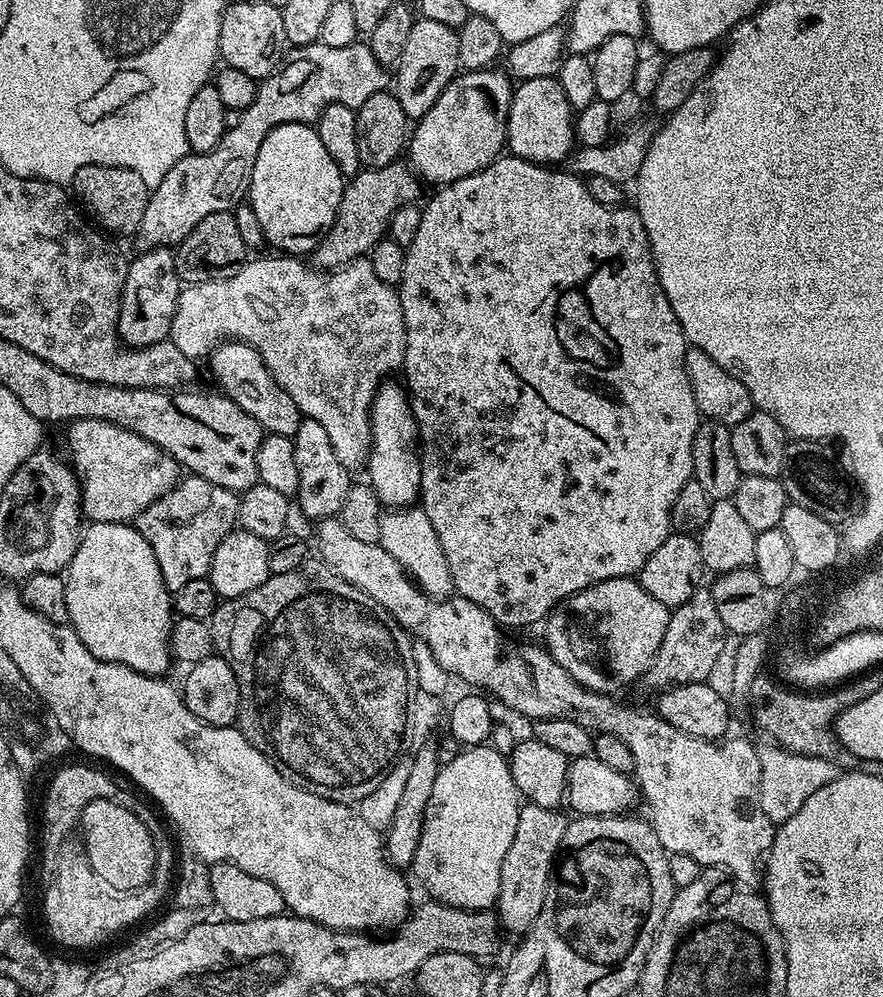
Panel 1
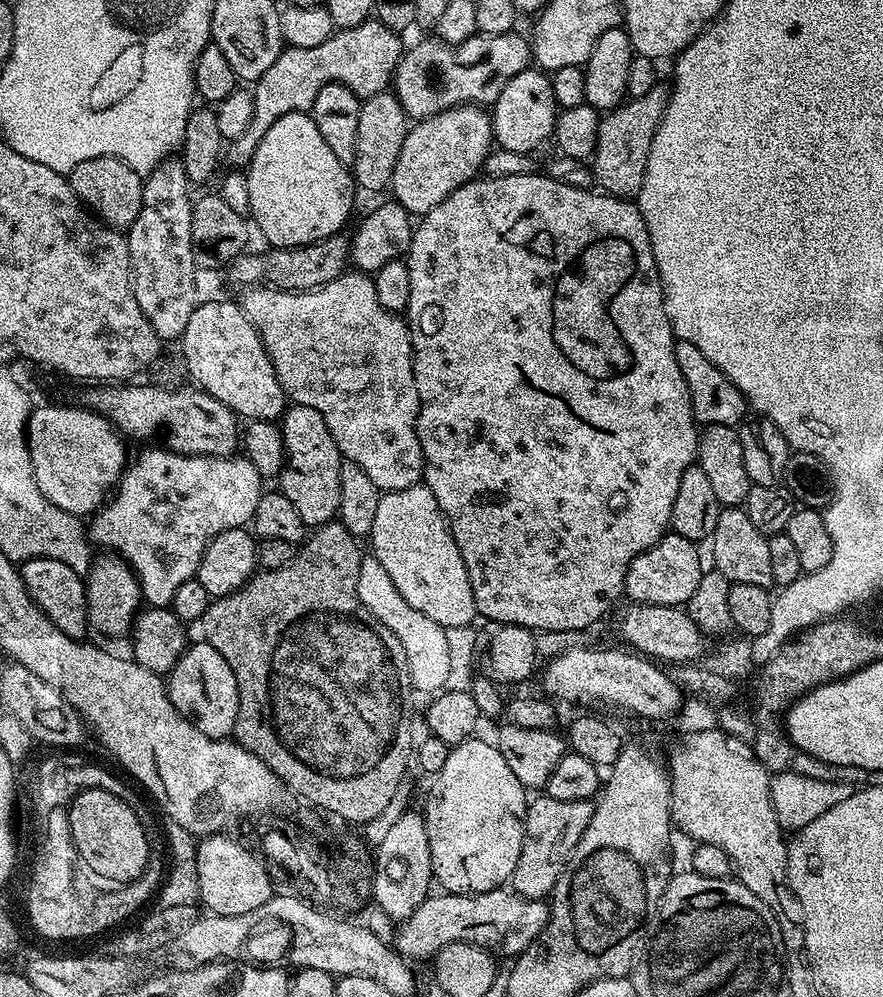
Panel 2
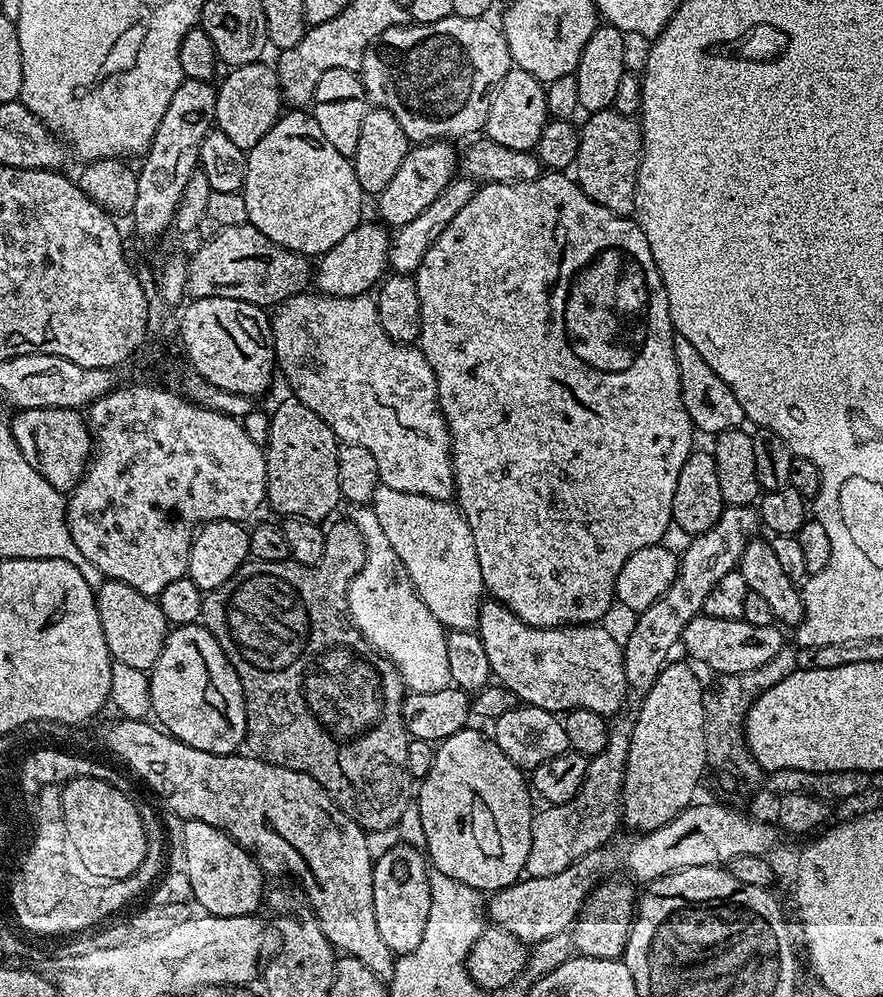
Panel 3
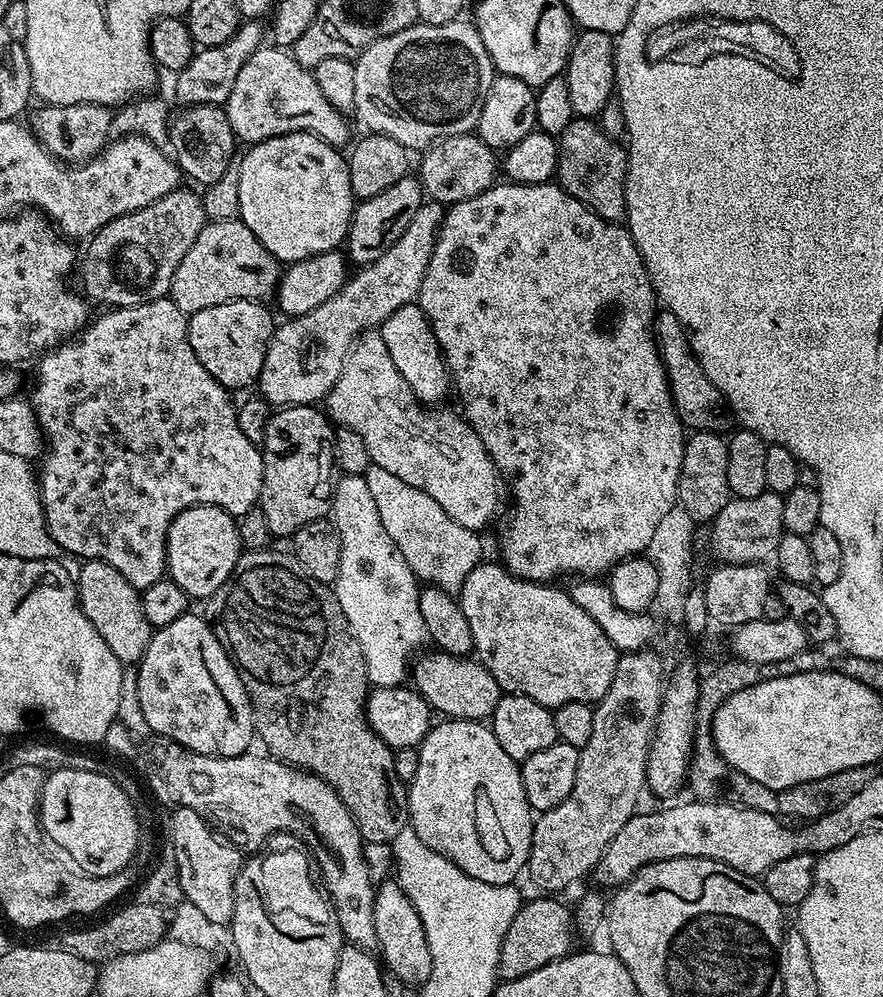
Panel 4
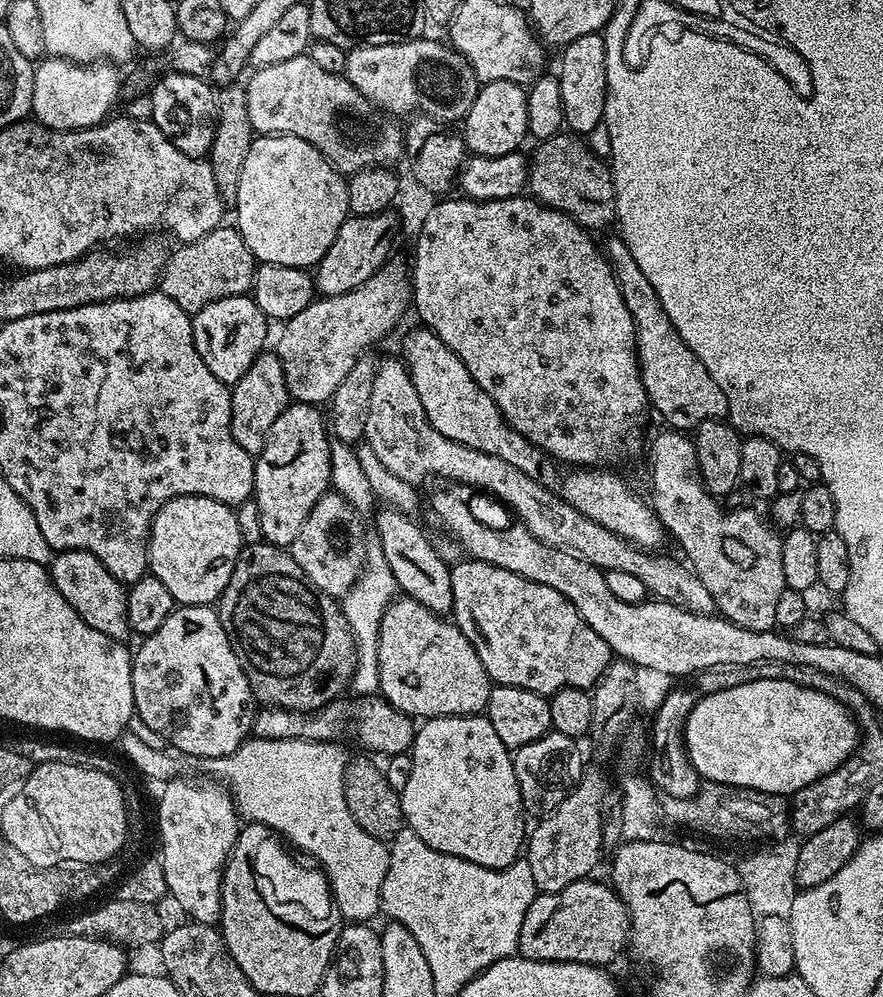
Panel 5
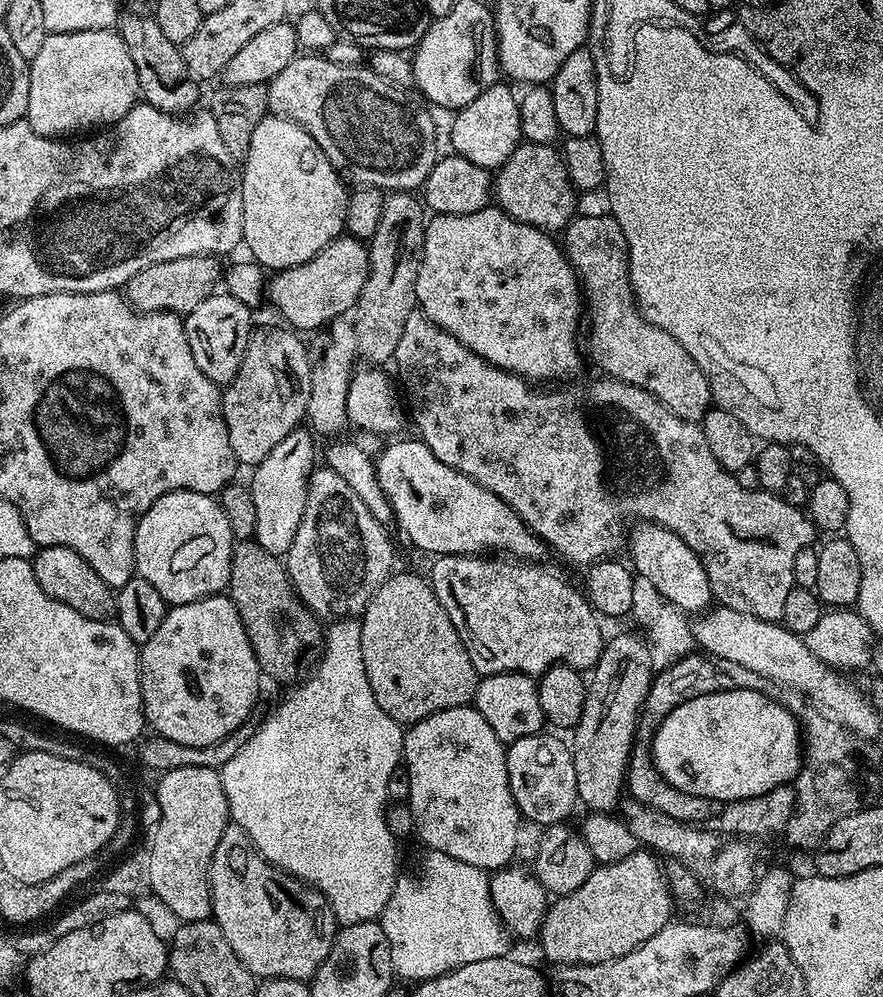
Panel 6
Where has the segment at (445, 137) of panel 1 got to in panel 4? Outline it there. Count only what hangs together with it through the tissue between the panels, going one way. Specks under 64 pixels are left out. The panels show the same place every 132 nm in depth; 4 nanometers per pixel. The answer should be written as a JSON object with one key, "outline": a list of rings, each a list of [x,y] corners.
{"outline":[[[407,174],[400,181],[394,182],[385,192],[375,194],[368,199],[361,199],[352,209],[352,224],[348,228],[346,252],[351,263],[363,266],[382,258],[382,254],[386,254],[386,250],[390,250],[390,246],[398,242],[402,230],[410,226],[410,218],[414,218],[418,206],[425,203],[425,200],[424,189],[419,179],[412,174]]]}

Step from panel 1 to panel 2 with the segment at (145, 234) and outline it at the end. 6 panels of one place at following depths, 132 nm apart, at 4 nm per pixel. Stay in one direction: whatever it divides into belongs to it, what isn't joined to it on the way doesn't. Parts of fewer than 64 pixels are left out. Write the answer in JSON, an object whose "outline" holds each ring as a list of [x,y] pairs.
{"outline":[[[370,18],[356,28],[341,28],[333,31],[332,36],[326,38],[326,42],[322,42],[322,46],[285,47],[284,51],[278,54],[278,58],[274,58],[274,66],[270,66],[270,70],[266,70],[266,74],[262,74],[262,78],[255,81],[254,87],[251,89],[254,98],[254,118],[244,133],[227,145],[227,163],[229,160],[232,163],[229,165],[232,166],[251,164],[254,154],[258,150],[258,142],[262,142],[266,130],[270,130],[270,126],[274,126],[274,122],[278,122],[278,118],[282,118],[286,114],[308,112],[312,107],[314,98],[318,98],[318,90],[322,90],[322,86],[341,84],[361,98],[367,98],[385,91],[393,83],[396,64],[402,55],[400,40],[402,40],[401,33],[391,32],[381,20]]]}

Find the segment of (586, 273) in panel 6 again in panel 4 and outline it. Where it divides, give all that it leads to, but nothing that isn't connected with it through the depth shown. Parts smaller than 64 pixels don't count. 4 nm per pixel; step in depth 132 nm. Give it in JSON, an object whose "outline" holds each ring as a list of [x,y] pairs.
{"outline":[[[667,310],[657,311],[655,322],[656,338],[660,346],[660,357],[664,359],[664,369],[668,375],[668,389],[672,391],[672,401],[676,413],[685,429],[698,432],[723,433],[724,427],[730,420],[730,412],[720,391],[706,378],[698,358],[692,352],[688,341],[688,333],[674,318],[674,314]]]}

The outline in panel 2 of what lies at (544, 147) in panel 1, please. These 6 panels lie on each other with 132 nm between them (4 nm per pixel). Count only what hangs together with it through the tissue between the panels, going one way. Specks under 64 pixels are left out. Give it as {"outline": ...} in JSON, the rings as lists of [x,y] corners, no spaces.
{"outline":[[[530,66],[522,74],[514,74],[498,94],[496,103],[491,105],[492,134],[495,143],[506,150],[535,153],[544,139],[553,135],[558,109],[552,81],[539,67]]]}

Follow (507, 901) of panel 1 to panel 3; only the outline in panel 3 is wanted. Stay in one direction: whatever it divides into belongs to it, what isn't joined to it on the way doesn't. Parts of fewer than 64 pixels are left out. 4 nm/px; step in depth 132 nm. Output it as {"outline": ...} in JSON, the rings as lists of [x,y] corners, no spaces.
{"outline":[[[616,718],[611,721],[608,737],[606,738],[606,750],[602,750],[596,756],[591,757],[588,761],[588,769],[586,770],[586,778],[582,782],[582,786],[578,790],[578,794],[574,794],[574,798],[570,798],[570,802],[565,804],[549,804],[547,806],[541,807],[532,817],[532,837],[530,838],[530,854],[528,855],[528,866],[526,869],[527,875],[529,877],[535,878],[538,876],[553,876],[558,874],[562,870],[566,870],[572,865],[575,860],[582,858],[587,852],[594,852],[600,849],[603,849],[605,846],[604,843],[611,838],[612,835],[616,832],[616,826],[620,826],[622,822],[622,813],[620,811],[620,795],[622,794],[622,786],[624,785],[624,775],[626,774],[626,758],[630,754],[630,738],[632,737],[632,725],[633,721],[620,720],[621,718]]]}

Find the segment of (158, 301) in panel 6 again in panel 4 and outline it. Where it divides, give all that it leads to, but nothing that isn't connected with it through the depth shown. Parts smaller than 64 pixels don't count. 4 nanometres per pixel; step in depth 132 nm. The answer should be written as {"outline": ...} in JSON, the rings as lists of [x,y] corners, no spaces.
{"outline":[[[214,220],[205,223],[198,238],[194,238],[194,246],[186,250],[186,258],[178,262],[170,299],[185,314],[227,304],[230,300],[264,302],[268,295],[269,298],[277,291],[281,273],[281,261],[258,242],[254,230],[250,230],[243,220]]]}

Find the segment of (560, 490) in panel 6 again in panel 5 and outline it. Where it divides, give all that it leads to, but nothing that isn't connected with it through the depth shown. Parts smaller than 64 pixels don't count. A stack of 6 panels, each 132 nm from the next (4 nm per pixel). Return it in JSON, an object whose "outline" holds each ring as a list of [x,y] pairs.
{"outline":[[[663,431],[653,440],[651,437],[646,456],[648,452],[648,484],[652,487],[650,503],[658,519],[664,523],[665,533],[671,539],[673,536],[680,543],[681,550],[688,555],[687,563],[702,586],[710,590],[710,598],[714,598],[715,611],[719,615],[746,630],[773,631],[776,628],[774,614],[778,610],[778,598],[784,589],[781,533],[749,506],[727,508],[717,497],[709,494],[700,481],[695,443],[689,437],[687,440],[683,431]]]}

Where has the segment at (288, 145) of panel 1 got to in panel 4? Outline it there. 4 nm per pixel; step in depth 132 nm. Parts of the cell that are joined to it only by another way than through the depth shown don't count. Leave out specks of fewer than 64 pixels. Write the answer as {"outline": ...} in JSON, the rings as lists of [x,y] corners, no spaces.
{"outline":[[[291,132],[251,145],[244,157],[238,160],[240,181],[238,182],[239,219],[270,250],[270,254],[281,262],[293,262],[326,251],[337,250],[348,239],[348,228],[352,224],[354,197],[350,184],[349,161],[339,148],[325,142],[309,132]]]}

